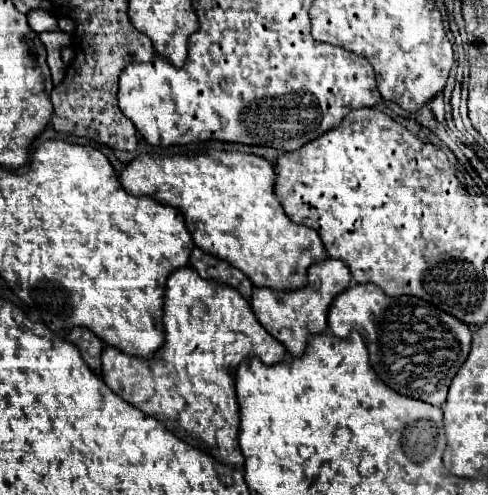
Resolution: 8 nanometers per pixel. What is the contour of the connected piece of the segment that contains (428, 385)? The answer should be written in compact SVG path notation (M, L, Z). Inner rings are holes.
M352 284L332 302L332 314L328 314L328 326L338 338L348 338L352 330L358 330L364 336L364 342L370 352L370 364L374 372L398 394L416 398L434 406L446 402L448 386L456 376L458 368L466 362L470 352L472 332L464 322L458 322L454 316L434 308L432 304L414 298L414 296L386 296L382 288L374 284Z

